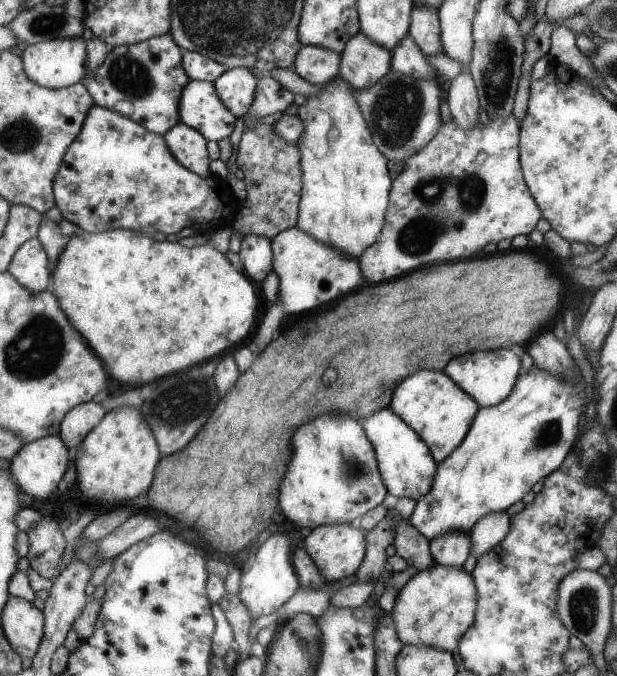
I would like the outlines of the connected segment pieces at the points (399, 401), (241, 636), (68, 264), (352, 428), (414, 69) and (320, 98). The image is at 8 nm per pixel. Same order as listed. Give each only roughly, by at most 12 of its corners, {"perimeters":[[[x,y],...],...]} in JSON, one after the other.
{"perimeters":[[[416,370],[389,410],[437,463],[479,412],[443,371]],[[226,594],[218,604],[231,627],[238,660],[250,651],[250,616],[241,601]],[[77,230],[51,291],[111,378],[239,346],[253,286],[211,242]],[[362,422],[293,434],[283,520],[355,523],[389,499]],[[409,34],[393,48],[390,69],[435,80],[435,68]],[[353,86],[298,107],[294,227],[358,259],[392,186]]]}

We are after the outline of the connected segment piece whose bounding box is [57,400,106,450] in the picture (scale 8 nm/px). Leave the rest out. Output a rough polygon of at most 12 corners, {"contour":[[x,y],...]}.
{"contour":[[92,400],[74,406],[57,434],[75,450],[103,418],[105,410]]}

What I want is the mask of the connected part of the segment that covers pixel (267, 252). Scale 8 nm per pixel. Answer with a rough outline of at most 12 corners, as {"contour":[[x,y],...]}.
{"contour":[[244,234],[239,258],[253,282],[272,270],[272,241]]}

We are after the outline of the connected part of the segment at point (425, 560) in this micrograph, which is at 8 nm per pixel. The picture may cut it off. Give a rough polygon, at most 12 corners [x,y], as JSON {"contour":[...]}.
{"contour":[[393,508],[393,546],[397,556],[417,572],[435,563],[428,541]]}

